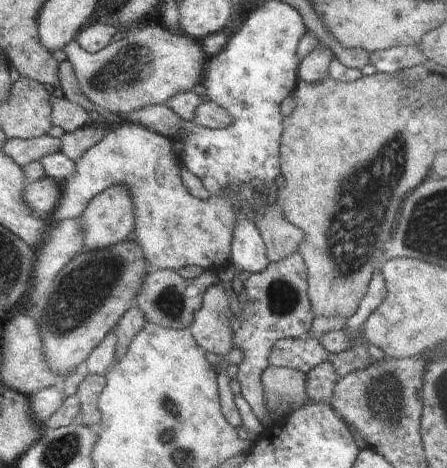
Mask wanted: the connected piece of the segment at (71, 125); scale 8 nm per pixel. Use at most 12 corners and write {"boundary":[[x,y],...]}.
{"boundary":[[49,97],[52,122],[66,133],[83,129],[89,115],[68,99]]}

